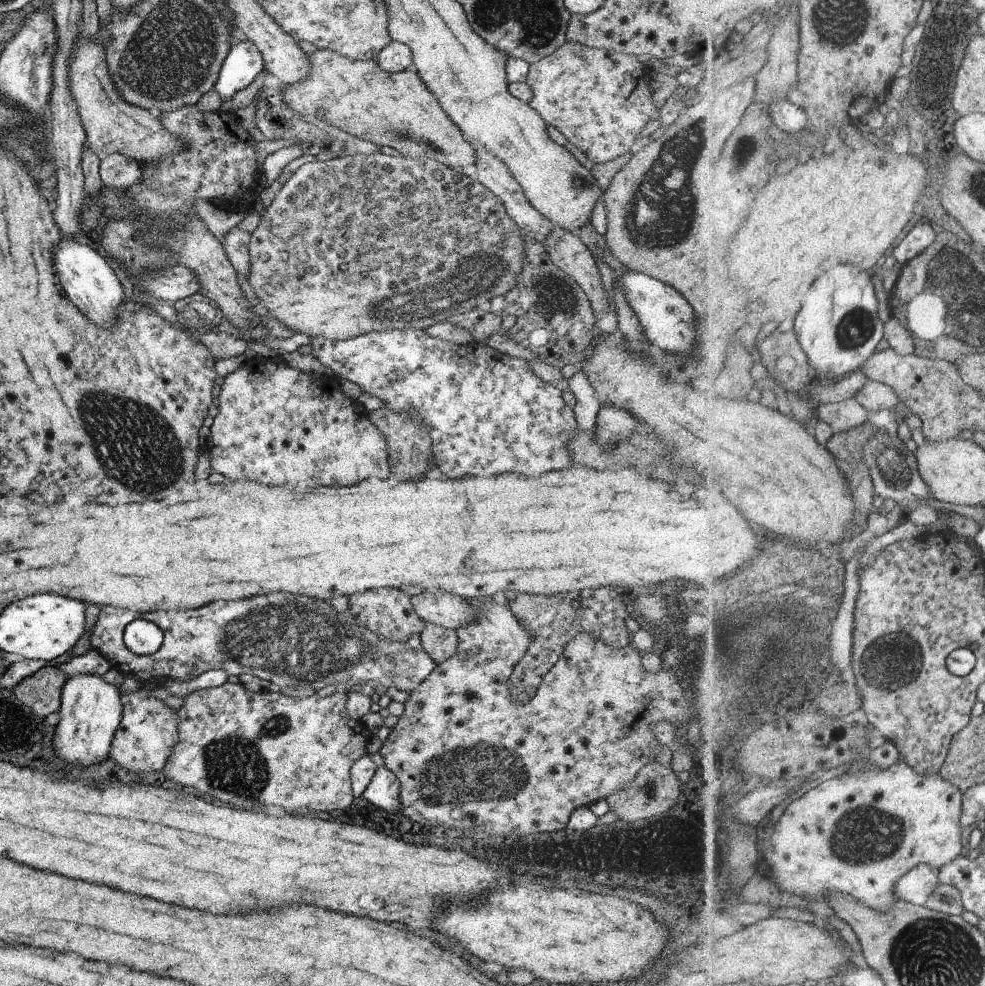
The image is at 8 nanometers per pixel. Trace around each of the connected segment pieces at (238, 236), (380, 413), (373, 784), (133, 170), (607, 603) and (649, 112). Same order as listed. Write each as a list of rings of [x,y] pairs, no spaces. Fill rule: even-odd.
[[[237,226],[230,228],[224,235],[222,250],[231,267],[247,279],[249,274],[249,256],[248,248],[250,235]]]
[[[377,408],[369,413],[368,418],[375,424],[375,428],[385,436],[387,442],[388,467],[390,474],[398,481],[419,481],[426,478],[432,460],[432,448],[429,434],[419,420],[411,416],[406,418],[407,412],[391,412],[389,408]]]
[[[376,767],[375,774],[360,795],[379,810],[397,812],[400,807],[398,792],[399,783],[395,775],[385,767]]]
[[[117,153],[100,160],[98,174],[102,185],[107,187],[126,188],[143,182],[137,161]]]
[[[609,587],[569,591],[559,595],[536,595],[529,593],[507,594],[506,606],[517,622],[532,636],[530,645],[508,676],[510,698],[525,703],[540,685],[542,676],[555,664],[566,642],[579,631],[585,631],[612,647],[624,647],[630,643],[629,631],[623,620],[631,614],[622,592]],[[619,592],[619,596],[617,596]],[[627,608],[627,610],[625,610]]]
[[[577,42],[561,44],[553,54],[528,66],[525,80],[531,90],[531,99],[526,103],[545,122],[555,127],[567,143],[581,150],[591,164],[621,160],[623,154],[641,150],[641,128],[659,116],[649,94],[649,70],[639,64],[635,57],[623,52],[605,52],[603,49],[587,48]]]

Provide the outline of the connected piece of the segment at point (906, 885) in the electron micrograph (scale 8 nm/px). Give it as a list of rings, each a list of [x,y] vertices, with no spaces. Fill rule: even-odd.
[[[921,864],[897,884],[897,896],[903,901],[926,907],[927,902],[935,900],[940,882],[938,874],[929,864]]]

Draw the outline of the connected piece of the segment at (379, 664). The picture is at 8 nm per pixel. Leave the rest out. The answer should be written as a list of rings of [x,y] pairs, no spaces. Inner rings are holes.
[[[277,592],[269,596],[255,596],[249,600],[231,600],[231,602],[211,602],[197,610],[189,612],[145,612],[139,614],[125,609],[100,606],[97,620],[89,632],[90,649],[97,650],[111,668],[115,670],[125,664],[133,668],[133,674],[139,678],[155,678],[155,685],[161,686],[165,681],[188,681],[209,670],[223,670],[227,676],[248,674],[273,682],[280,688],[285,686],[302,686],[309,692],[315,692],[324,686],[334,686],[339,691],[356,684],[381,685],[399,690],[412,691],[433,670],[436,665],[422,651],[414,651],[405,642],[390,643],[378,639],[363,625],[357,624],[348,610],[335,614],[328,602],[315,600],[306,596]],[[137,619],[153,620],[163,635],[159,650],[150,656],[132,654],[123,644],[123,630],[129,622]]]

